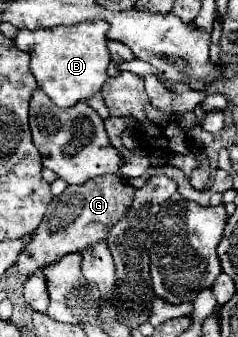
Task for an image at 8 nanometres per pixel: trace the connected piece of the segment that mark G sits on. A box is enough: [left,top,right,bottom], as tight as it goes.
[16,175,134,275]

